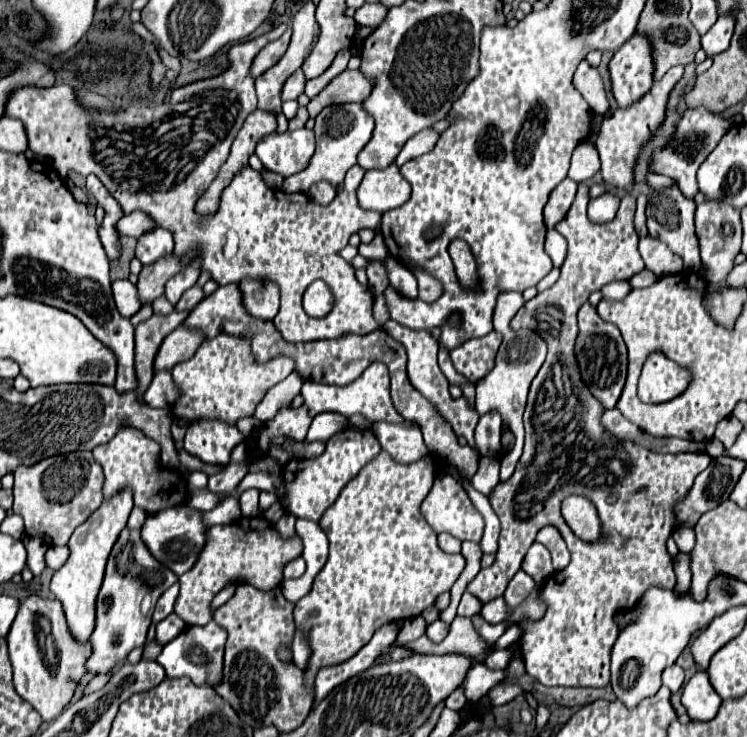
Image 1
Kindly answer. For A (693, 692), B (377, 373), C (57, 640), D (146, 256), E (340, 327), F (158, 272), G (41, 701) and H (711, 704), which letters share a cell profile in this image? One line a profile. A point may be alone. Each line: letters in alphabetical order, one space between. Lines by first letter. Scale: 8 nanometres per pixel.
A H
B
C G
D
E
F

